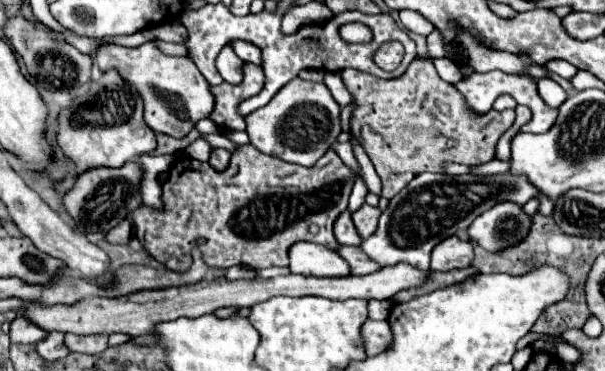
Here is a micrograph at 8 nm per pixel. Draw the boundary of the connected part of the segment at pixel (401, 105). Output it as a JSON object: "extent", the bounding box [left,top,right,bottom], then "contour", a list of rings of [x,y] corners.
{"extent":[345,57,515,199],"contour":[[[415,57],[405,75],[399,79],[379,79],[369,73],[345,69],[345,87],[357,103],[351,115],[351,133],[381,177],[381,197],[391,199],[413,177],[431,171],[441,173],[441,163],[453,161],[463,165],[481,165],[495,157],[499,137],[513,125],[515,111],[489,111],[477,115],[465,103],[465,97],[453,83],[445,83],[429,57]]]}

